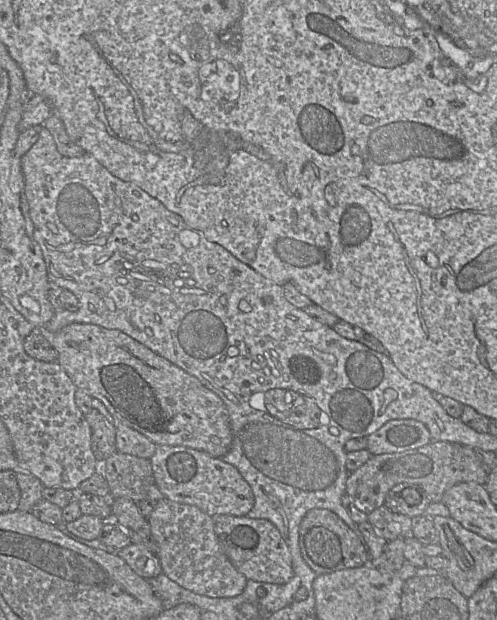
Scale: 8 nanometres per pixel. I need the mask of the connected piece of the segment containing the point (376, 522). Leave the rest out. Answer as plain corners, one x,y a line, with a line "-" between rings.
385,505
367,514
368,522
387,541
411,535
412,518
390,511

